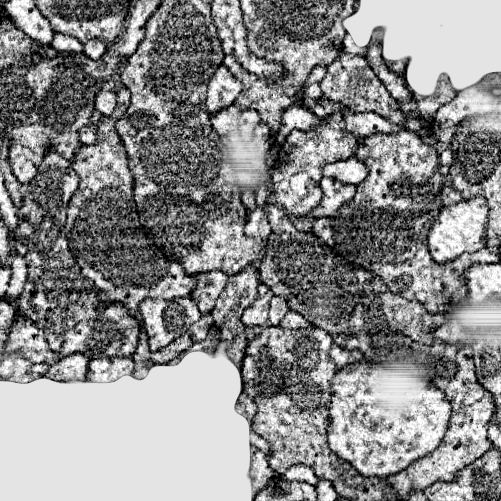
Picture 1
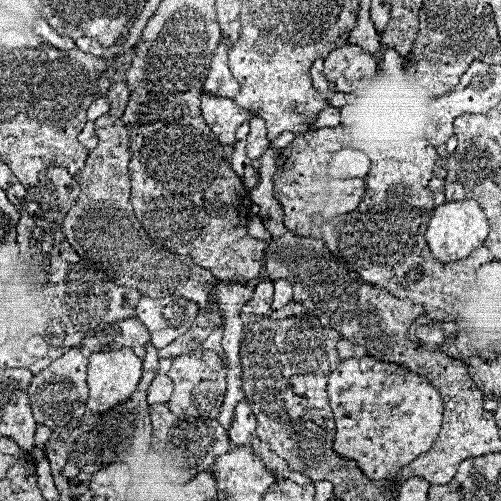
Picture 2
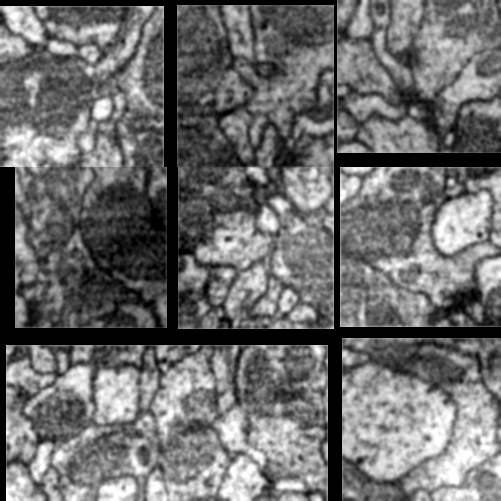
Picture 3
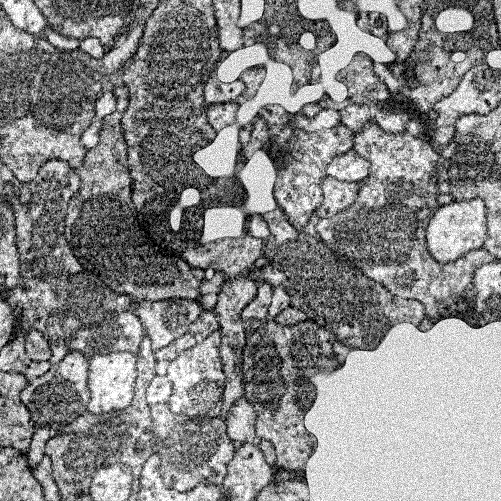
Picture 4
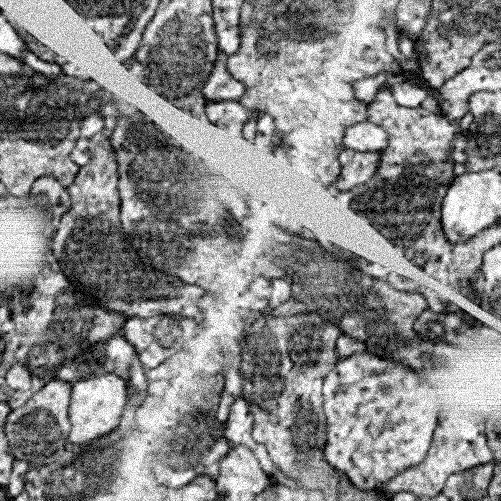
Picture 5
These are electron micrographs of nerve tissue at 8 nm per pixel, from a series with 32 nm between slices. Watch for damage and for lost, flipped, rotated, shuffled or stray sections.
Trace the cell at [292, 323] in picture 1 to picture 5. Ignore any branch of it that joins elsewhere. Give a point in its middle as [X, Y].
[291, 308]

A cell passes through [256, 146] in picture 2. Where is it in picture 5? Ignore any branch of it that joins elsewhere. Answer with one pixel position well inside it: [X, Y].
[268, 139]

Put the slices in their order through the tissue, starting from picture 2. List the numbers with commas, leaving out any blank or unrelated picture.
2, 5, 4, 3, 1

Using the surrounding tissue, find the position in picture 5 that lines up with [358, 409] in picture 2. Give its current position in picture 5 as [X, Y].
[352, 414]

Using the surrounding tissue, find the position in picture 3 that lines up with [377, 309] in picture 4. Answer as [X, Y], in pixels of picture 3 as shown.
[382, 302]

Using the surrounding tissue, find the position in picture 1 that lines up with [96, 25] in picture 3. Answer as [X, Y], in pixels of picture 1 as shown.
[100, 20]

